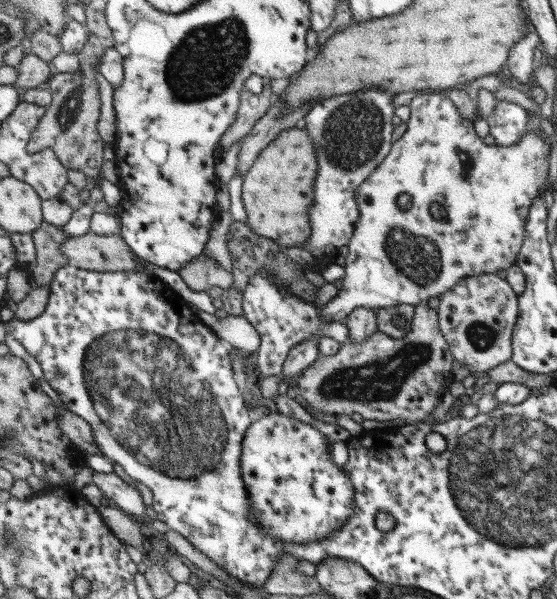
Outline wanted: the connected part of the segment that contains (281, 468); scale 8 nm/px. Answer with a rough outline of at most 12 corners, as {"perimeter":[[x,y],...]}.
{"perimeter":[[263,414],[243,440],[256,523],[331,540],[355,484],[319,428]]}

